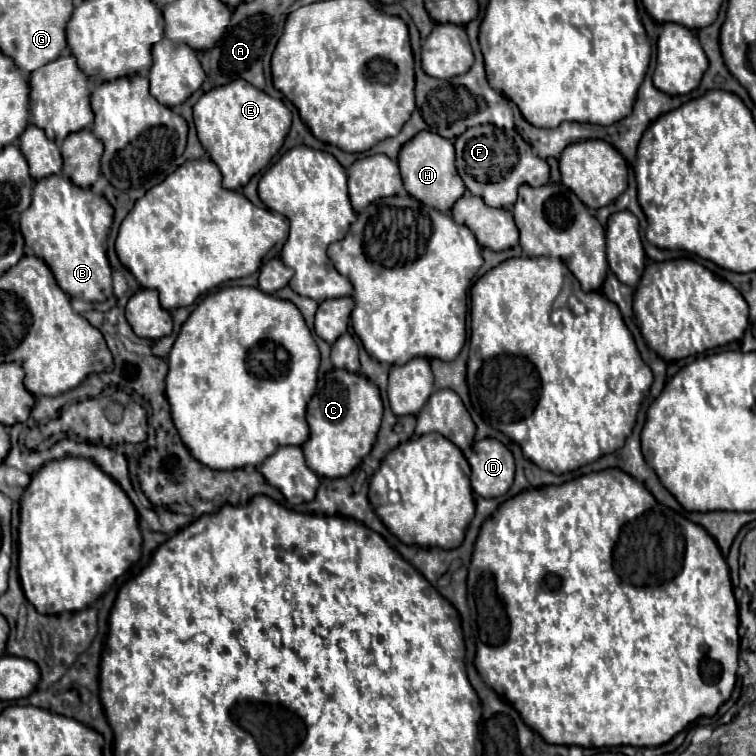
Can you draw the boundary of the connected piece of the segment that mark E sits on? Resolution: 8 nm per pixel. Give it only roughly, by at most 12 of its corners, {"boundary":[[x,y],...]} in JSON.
{"boundary":[[246,80],[194,104],[198,140],[228,190],[270,164],[282,100]]}

